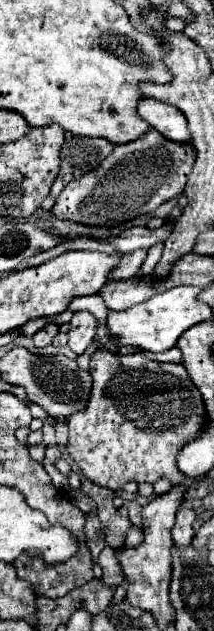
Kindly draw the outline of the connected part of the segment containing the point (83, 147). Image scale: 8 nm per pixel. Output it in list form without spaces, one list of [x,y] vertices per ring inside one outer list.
[[[71,138],[61,148],[61,170],[57,180],[53,182],[51,196],[57,198],[59,192],[71,182],[85,176],[89,170],[97,168],[103,158],[107,158],[113,150],[113,144],[107,140],[91,140],[91,138]]]

